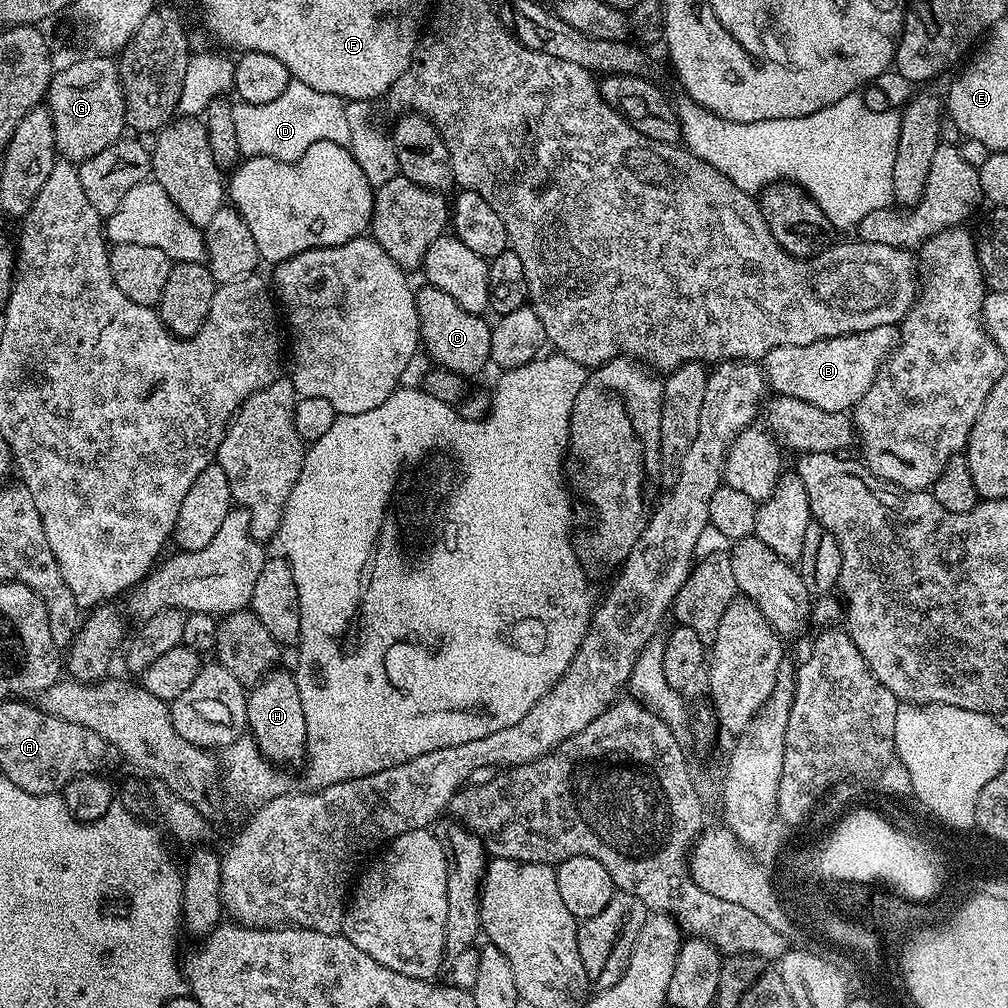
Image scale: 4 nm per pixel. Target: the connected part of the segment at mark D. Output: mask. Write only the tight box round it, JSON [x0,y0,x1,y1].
[233,79,350,162]

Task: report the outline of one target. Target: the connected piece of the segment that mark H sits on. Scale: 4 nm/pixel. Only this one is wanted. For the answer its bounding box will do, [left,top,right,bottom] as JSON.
[247,670,308,766]

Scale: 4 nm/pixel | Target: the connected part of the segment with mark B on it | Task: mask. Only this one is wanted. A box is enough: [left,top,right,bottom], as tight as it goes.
[762,324,897,412]

